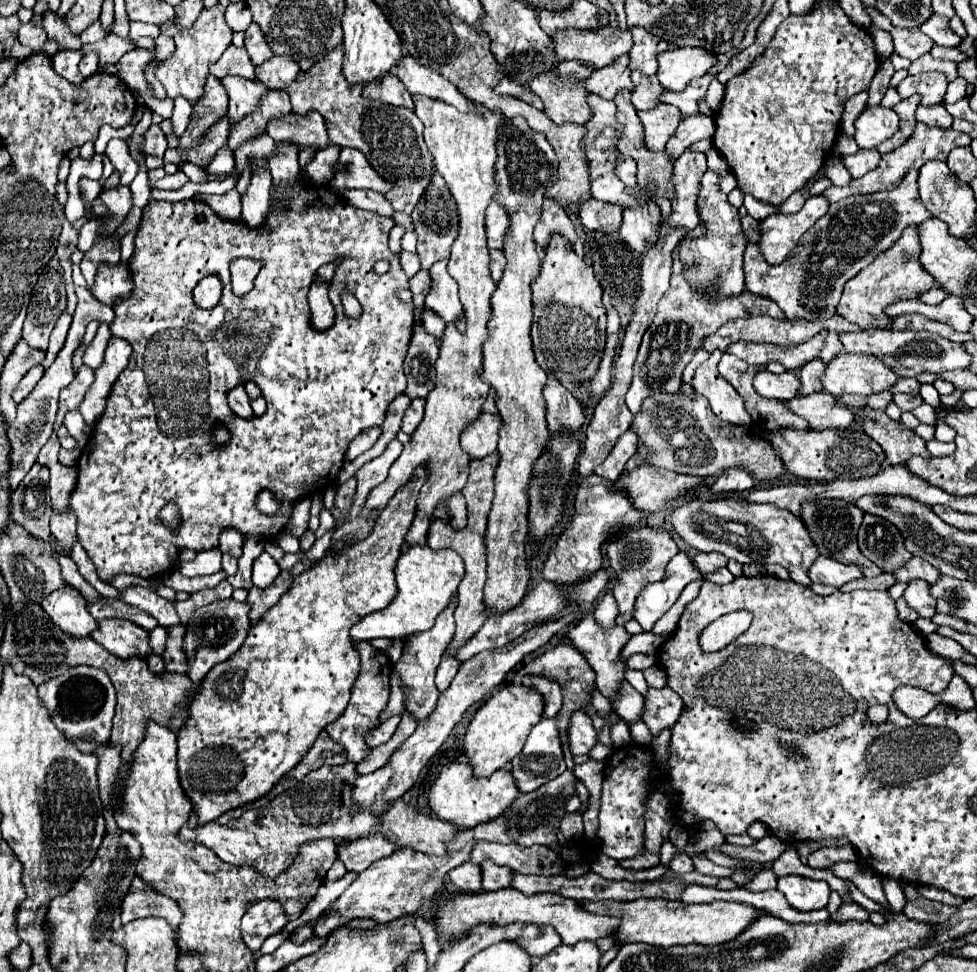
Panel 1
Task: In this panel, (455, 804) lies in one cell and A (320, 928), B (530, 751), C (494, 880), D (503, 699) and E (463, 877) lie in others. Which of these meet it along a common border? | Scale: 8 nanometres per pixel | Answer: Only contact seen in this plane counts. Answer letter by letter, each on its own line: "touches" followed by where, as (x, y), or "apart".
A: touches (480, 823)
B: touches (515, 780)
C: apart
D: touches (487, 775)
E: apart

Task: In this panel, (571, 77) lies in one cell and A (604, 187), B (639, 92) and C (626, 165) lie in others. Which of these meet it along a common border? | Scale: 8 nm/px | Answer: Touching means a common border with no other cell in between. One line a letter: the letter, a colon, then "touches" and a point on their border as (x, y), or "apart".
A: touches (591, 108)
B: apart
C: apart

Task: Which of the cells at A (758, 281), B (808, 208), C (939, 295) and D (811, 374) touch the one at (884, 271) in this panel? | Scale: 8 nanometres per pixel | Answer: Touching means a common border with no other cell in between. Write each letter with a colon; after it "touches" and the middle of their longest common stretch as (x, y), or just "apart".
A: touches (870, 263)
B: apart
C: touches (926, 290)
D: apart

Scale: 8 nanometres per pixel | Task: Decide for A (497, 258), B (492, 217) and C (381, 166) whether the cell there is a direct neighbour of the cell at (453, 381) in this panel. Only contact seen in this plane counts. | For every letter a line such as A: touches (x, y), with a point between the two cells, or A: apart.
A: touches (489, 267)
B: touches (484, 224)
C: touches (424, 140)

